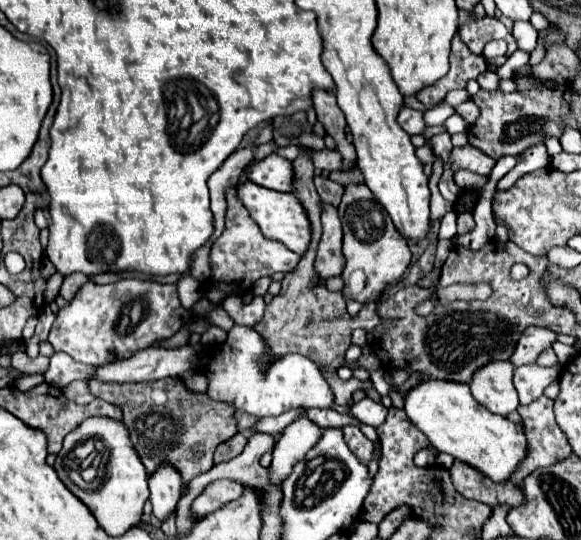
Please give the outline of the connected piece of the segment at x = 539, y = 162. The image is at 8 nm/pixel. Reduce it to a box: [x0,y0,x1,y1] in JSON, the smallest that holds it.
[502,144,550,188]

